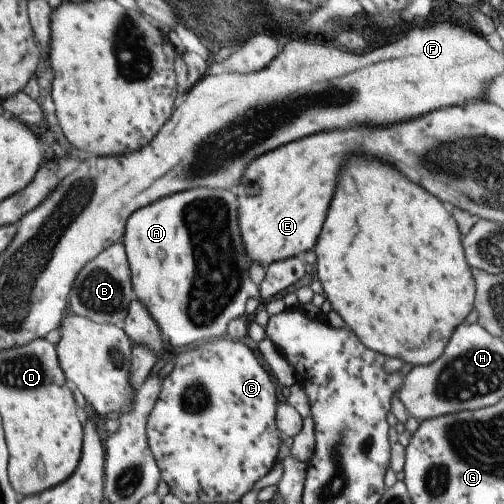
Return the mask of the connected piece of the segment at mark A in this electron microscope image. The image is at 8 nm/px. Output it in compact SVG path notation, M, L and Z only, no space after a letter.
M197 187L188 191L178 192L171 196L166 196L151 206L140 208L135 211L126 224L126 234L122 238L126 245L130 267L132 268L132 281L134 291L151 311L156 323L159 323L163 334L166 336L169 349L176 349L179 346L191 346L193 342L207 342L214 338L225 337L228 328L235 319L246 318L245 304L253 297L257 300L262 299L261 289L249 278L249 268L251 268L250 256L247 254L245 242L242 237L242 230L239 224L240 204L238 195L233 194L229 189L216 189L211 187Z

